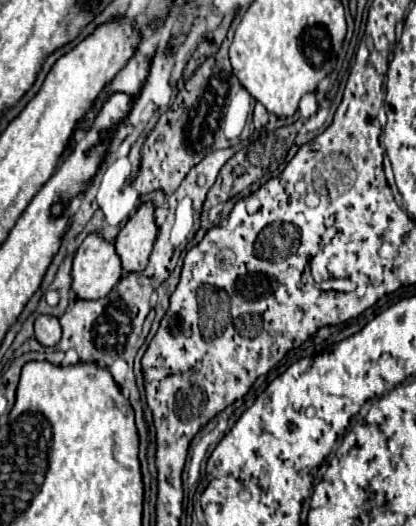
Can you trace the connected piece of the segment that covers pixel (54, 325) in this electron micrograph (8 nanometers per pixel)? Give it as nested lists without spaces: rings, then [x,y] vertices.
[[[38,316],[36,322],[34,322],[34,336],[46,348],[56,346],[60,342],[60,336],[62,336],[62,328],[60,328],[58,318],[54,318],[54,316]]]

